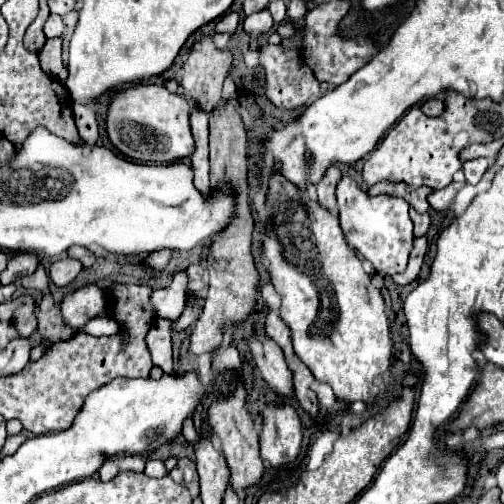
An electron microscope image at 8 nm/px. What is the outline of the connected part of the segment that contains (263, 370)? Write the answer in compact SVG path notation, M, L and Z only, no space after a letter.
M254 336L248 340L248 344L264 382L280 398L294 396L294 374L286 364L282 348L268 336Z

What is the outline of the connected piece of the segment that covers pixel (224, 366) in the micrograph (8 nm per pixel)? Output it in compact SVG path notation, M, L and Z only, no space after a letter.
M230 344L224 352L214 352L212 356L212 368L214 372L228 372L228 370L240 370L240 356L234 344Z

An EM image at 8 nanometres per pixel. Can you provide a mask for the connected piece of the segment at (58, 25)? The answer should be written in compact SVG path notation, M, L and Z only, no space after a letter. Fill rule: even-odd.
M50 14L48 22L46 22L46 26L44 26L44 34L46 34L46 38L62 36L62 32L64 32L64 30L66 30L66 26L64 26L62 18L60 18L60 16L54 16L54 14Z

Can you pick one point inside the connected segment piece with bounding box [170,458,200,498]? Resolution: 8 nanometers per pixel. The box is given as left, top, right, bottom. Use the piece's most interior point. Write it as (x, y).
(185, 472)

